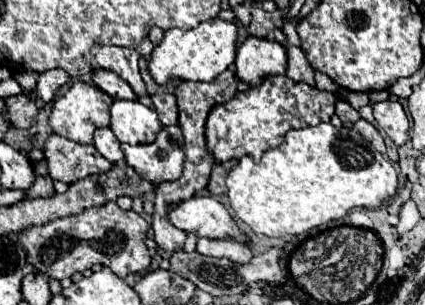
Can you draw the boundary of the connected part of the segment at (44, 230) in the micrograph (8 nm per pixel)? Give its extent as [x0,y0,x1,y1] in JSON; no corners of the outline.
[18,201,152,279]

